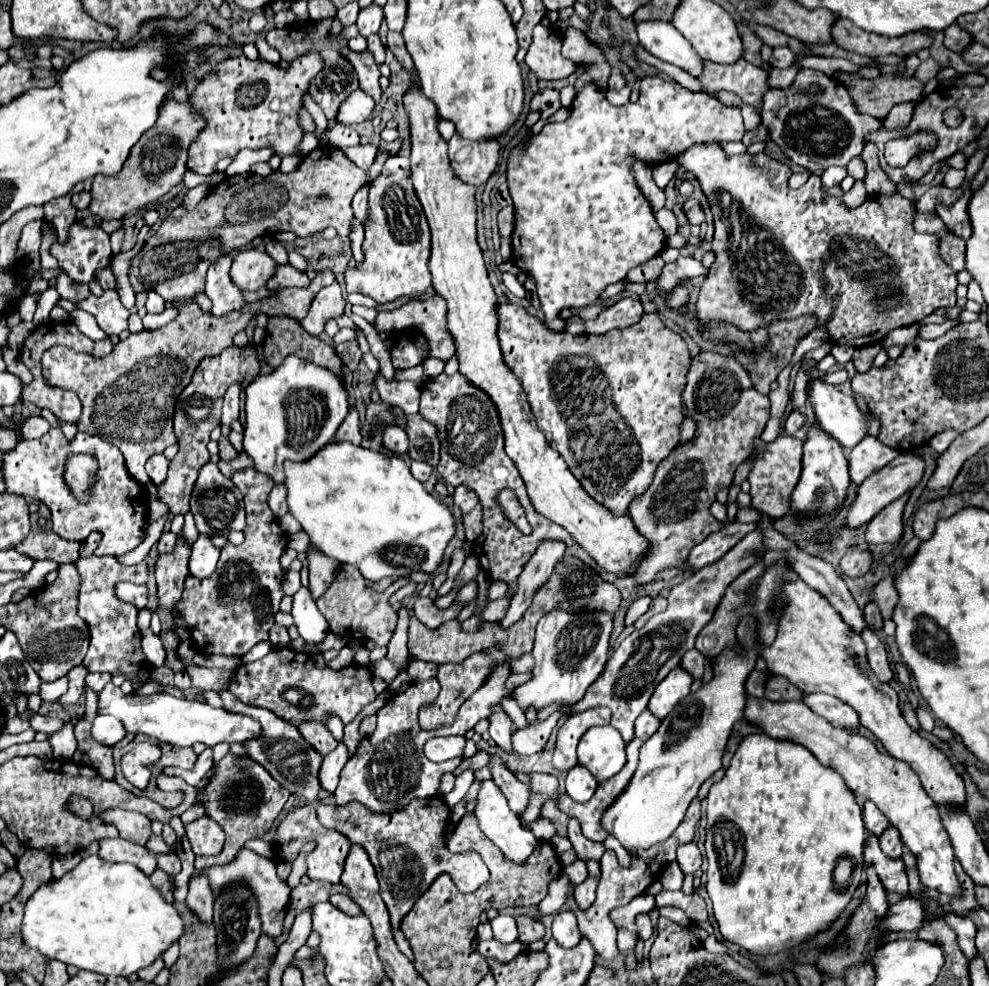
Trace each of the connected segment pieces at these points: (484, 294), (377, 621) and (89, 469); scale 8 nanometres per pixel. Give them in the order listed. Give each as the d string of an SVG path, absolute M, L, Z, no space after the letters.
M411 84L405 92L403 106L407 110L411 130L413 188L431 228L429 270L435 292L447 300L447 328L457 344L459 370L467 376L467 380L471 380L471 384L483 388L495 402L505 432L505 452L519 468L535 510L563 526L601 568L617 576L627 576L633 572L635 562L647 552L645 548L649 548L649 542L635 530L629 516L611 516L607 508L587 496L579 480L575 480L569 472L565 460L551 448L545 434L537 428L527 394L521 388L521 380L513 376L501 356L495 316L497 298L487 278L483 254L475 236L475 186L465 184L453 172L447 156L447 142L437 130L437 108L431 100L427 100L427 96L423 96L417 84Z
M341 566L333 584L327 588L327 592L321 598L317 598L317 608L327 618L329 630L333 634L343 638L359 636L371 640L375 646L387 646L397 620L397 610L389 604L389 598L405 582L407 578L399 578L385 592L373 592L371 588L365 586L363 576L355 566Z
M69 454L65 460L65 482L79 502L91 500L97 482L97 458L91 454Z

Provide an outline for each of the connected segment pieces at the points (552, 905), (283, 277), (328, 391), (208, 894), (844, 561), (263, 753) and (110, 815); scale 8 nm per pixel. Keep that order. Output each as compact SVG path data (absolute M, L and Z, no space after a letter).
M565 874L559 876L559 880L553 880L551 882L551 888L549 888L549 894L537 904L537 912L539 916L547 916L547 914L555 914L563 908L565 904L565 894L567 894L567 888L569 888L569 878Z
M285 264L285 266L277 266L275 276L271 276L267 280L267 288L269 290L281 290L281 288L289 288L289 286L307 286L309 282L311 280L305 272L299 272L291 264Z
M287 356L281 366L257 376L245 388L245 414L243 446L255 462L255 470L269 474L275 482L283 482L285 460L307 460L307 456L313 456L333 440L339 424L349 414L349 392L329 368L299 356Z
M205 876L193 878L189 882L187 906L199 918L199 922L205 926L213 924L213 902L215 902L215 896L207 884L207 878Z
M851 550L841 558L841 570L849 578L867 574L871 566L873 566L873 556L869 550Z
M221 690L219 692L221 700L223 700L223 708L227 712L235 712L235 714L245 714L251 716L253 720L257 720L261 724L261 736L243 742L247 754L259 762L283 788L287 788L293 796L303 798L307 802L317 800L319 792L321 792L321 782L319 782L319 768L323 762L323 756L319 752L315 752L315 748L311 748L311 744L307 744L307 740L301 736L301 732L297 730L297 726L289 724L287 720L275 716L273 712L267 712L263 708L255 708L249 704L243 704L241 700L237 700L229 690Z
M111 810L103 814L105 822L111 822L119 828L121 838L131 840L135 844L145 844L147 838L151 836L151 820L143 814L127 812L127 810Z

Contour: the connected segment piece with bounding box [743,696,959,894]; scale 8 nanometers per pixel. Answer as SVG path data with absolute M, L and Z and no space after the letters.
M747 696L743 718L759 726L771 738L783 738L803 744L815 754L821 764L833 768L859 798L873 800L877 808L889 818L889 822L901 832L903 844L917 858L921 884L943 894L959 894L959 880L953 868L955 854L949 836L939 820L937 804L927 796L909 764L899 762L889 754L881 754L871 740L855 734L853 730L831 726L803 702L771 702L767 698Z

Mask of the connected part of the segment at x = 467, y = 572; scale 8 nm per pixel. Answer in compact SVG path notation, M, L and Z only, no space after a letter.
M469 555L461 570L455 576L455 586L453 588L461 588L461 584L466 584L467 582L474 580L474 578L479 574L481 568L475 555Z

